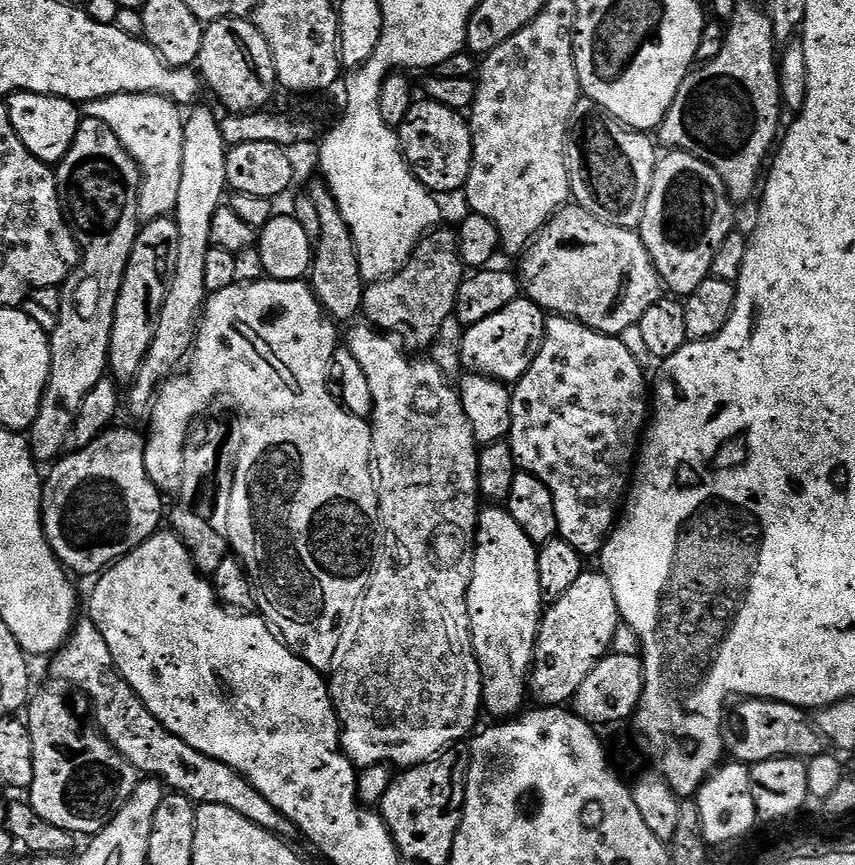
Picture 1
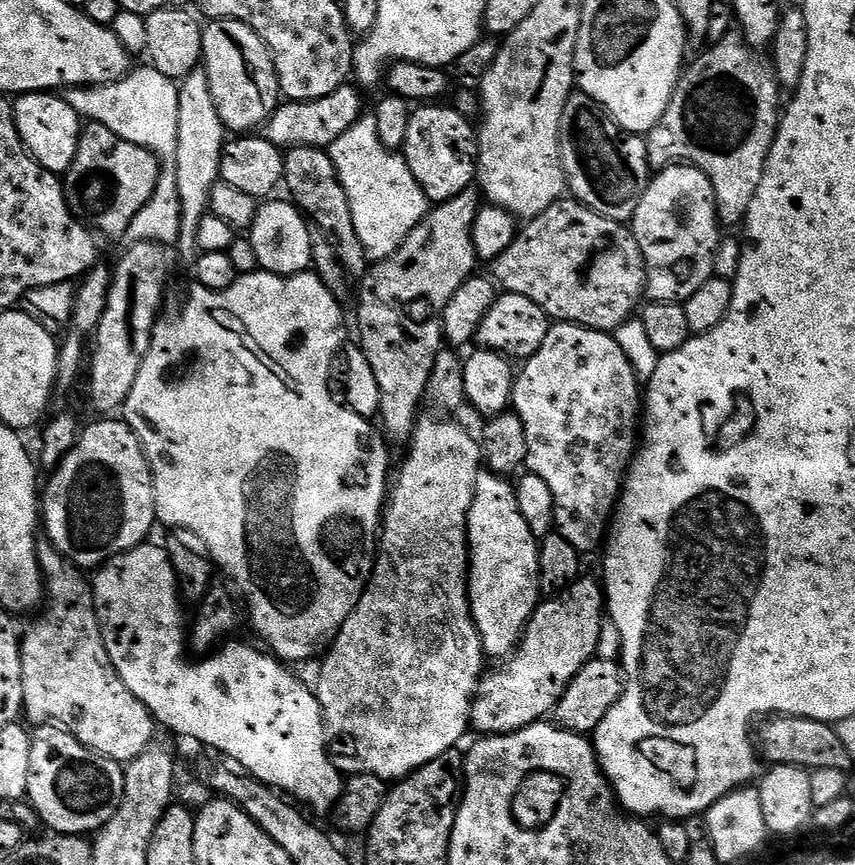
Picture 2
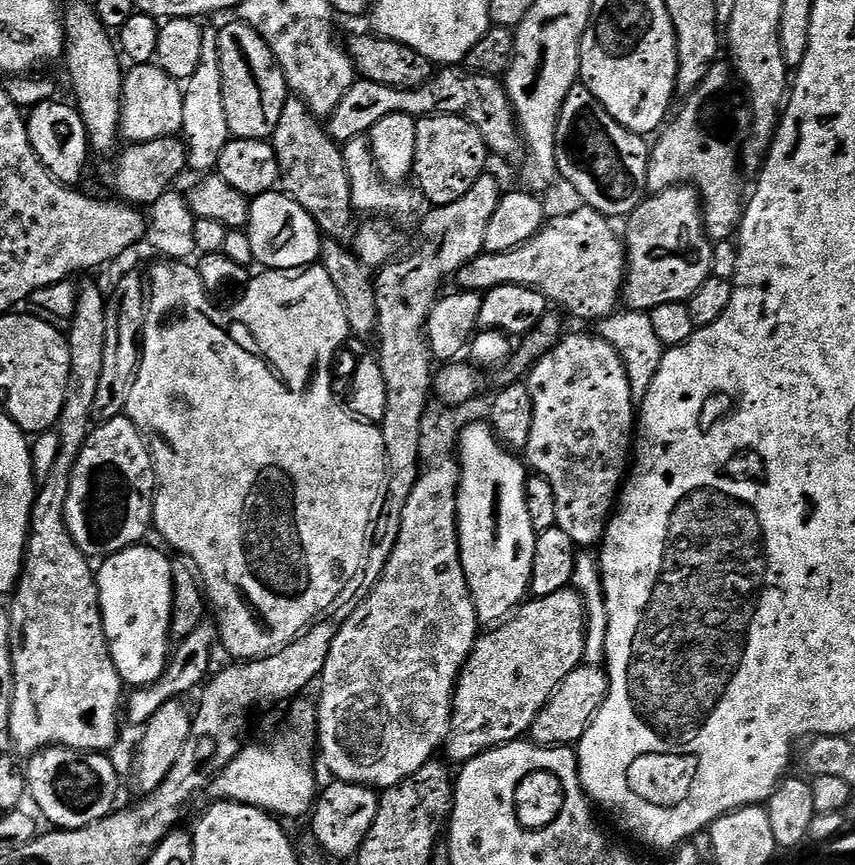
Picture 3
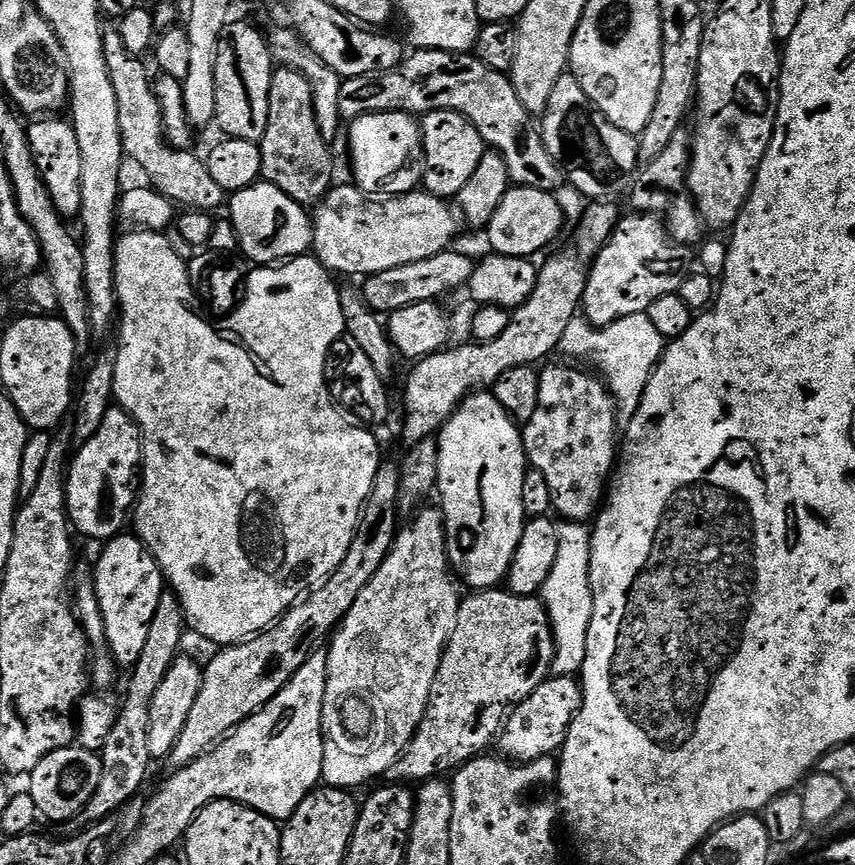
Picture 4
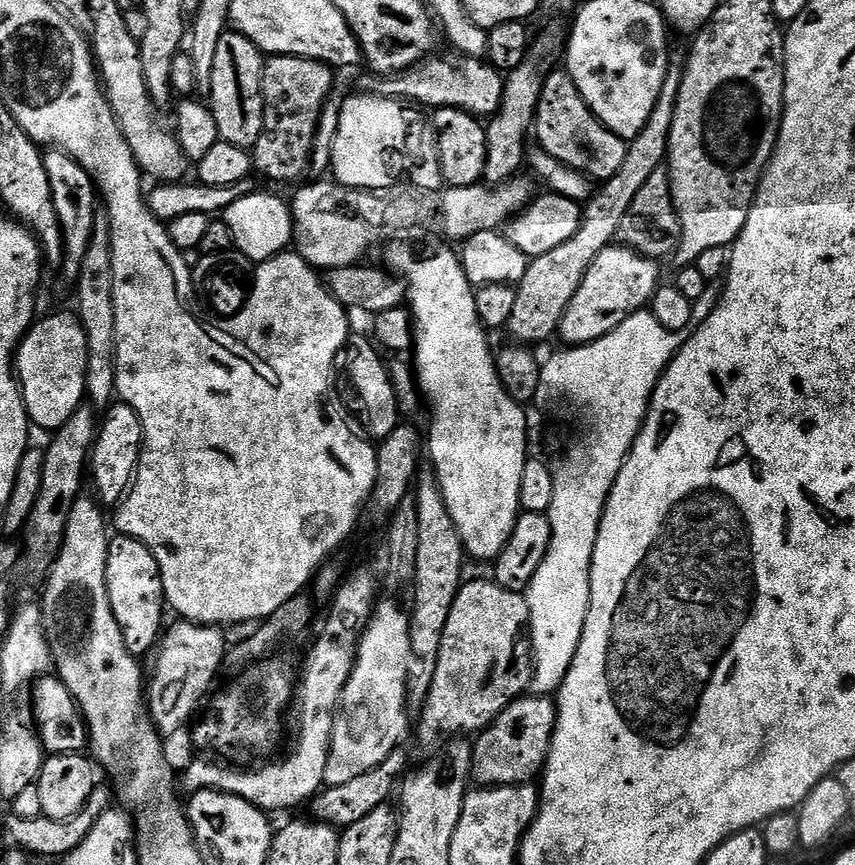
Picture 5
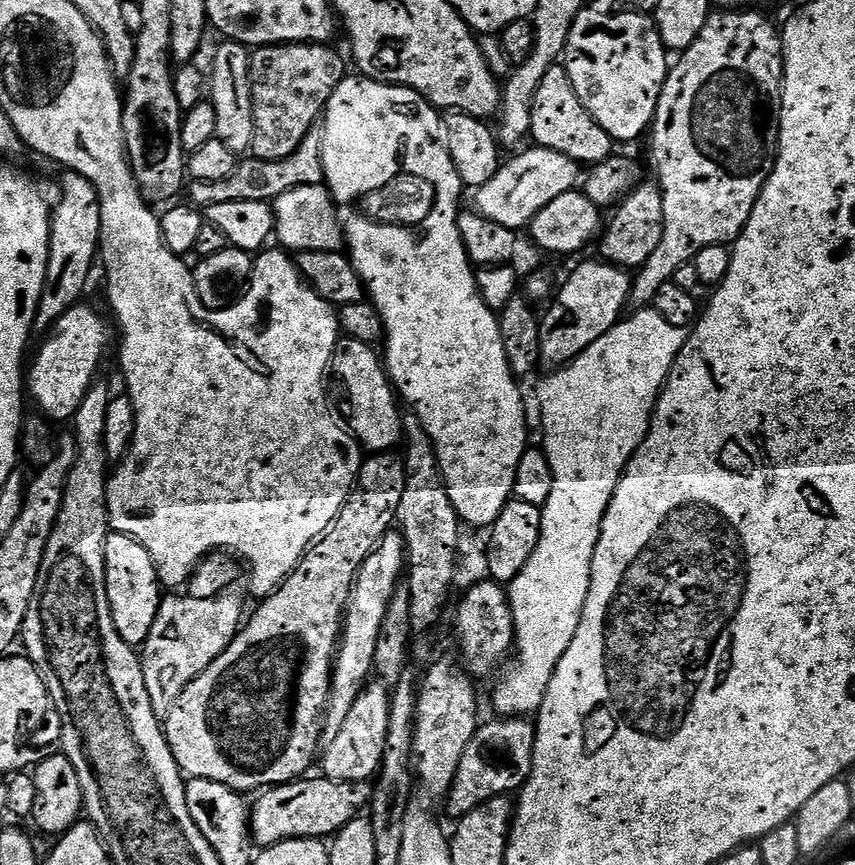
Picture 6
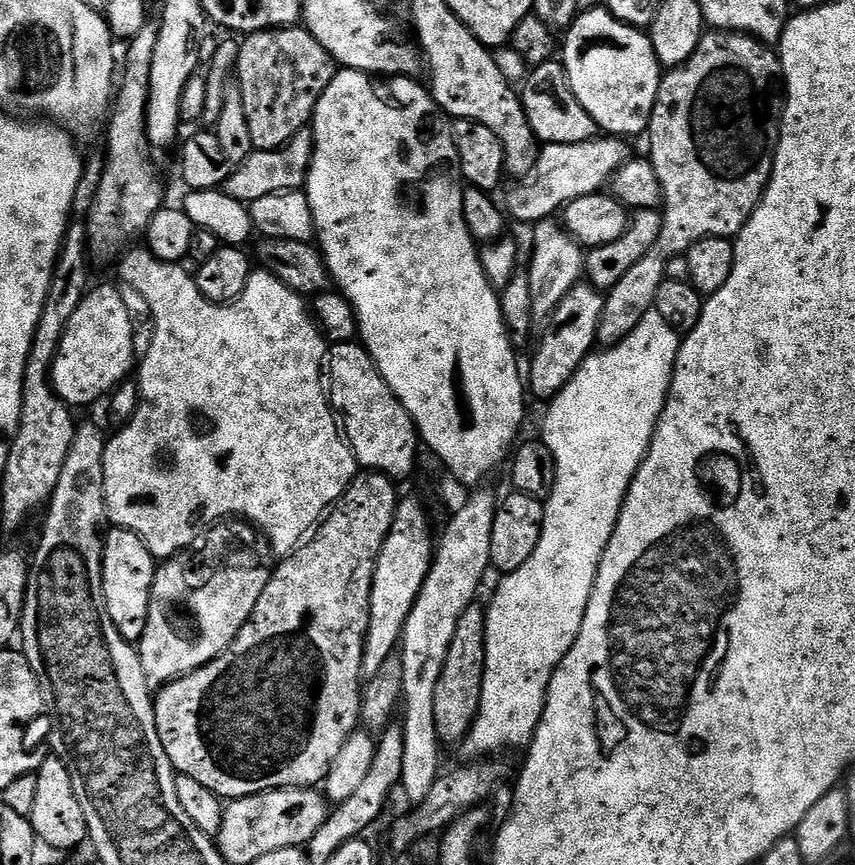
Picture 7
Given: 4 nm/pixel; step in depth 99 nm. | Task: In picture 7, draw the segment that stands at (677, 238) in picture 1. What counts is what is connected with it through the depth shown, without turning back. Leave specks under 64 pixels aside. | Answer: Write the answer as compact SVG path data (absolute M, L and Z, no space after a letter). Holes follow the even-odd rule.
M581 282L573 286L558 302L558 306L552 312L547 321L548 329L532 356L532 365L526 368L526 388L543 402L551 401L570 382L570 378L579 370L582 361L597 347L596 331L600 315L604 309L605 293L599 288L593 288L587 282Z

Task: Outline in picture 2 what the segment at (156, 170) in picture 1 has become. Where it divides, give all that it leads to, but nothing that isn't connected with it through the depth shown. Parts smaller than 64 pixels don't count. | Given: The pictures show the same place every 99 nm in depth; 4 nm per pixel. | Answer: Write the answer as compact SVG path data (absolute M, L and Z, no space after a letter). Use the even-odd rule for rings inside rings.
M145 64L142 68L135 67L123 79L116 80L113 84L63 88L58 95L60 100L66 102L82 118L104 124L115 139L150 149L161 160L159 184L155 188L155 194L127 227L120 240L123 247L129 249L144 240L175 245L181 232L181 198L176 166L179 85L166 78L157 68Z

